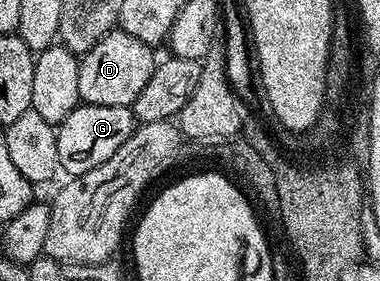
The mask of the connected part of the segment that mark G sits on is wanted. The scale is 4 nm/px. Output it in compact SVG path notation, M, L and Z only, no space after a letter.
M79 104L56 128L59 169L69 177L78 177L98 167L134 134L137 126L138 122L131 107Z

